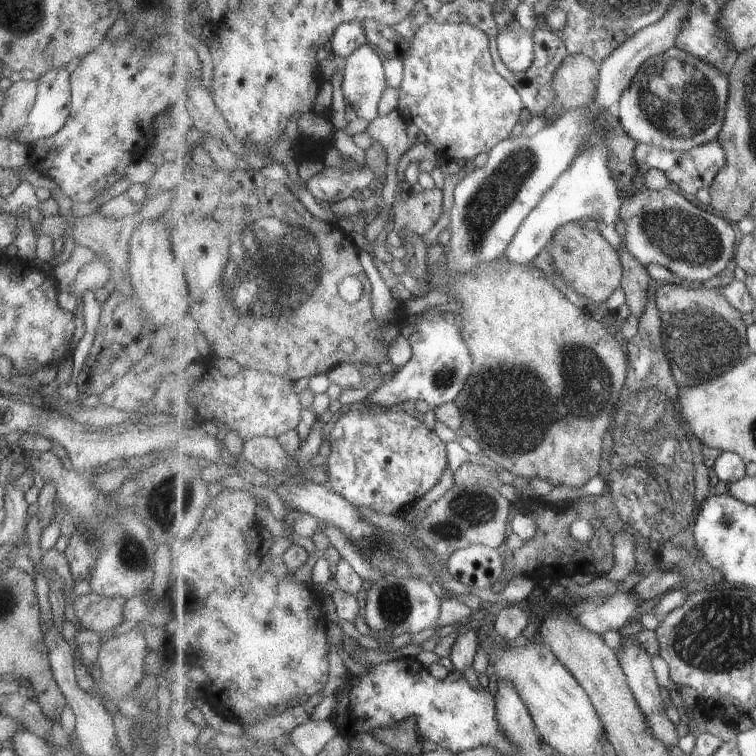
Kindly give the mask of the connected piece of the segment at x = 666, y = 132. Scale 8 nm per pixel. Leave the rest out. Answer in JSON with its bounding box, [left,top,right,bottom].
[617,46,731,151]

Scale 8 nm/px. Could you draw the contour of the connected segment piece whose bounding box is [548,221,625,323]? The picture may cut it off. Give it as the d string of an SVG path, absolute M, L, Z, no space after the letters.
M573 221L562 226L555 234L548 251L553 256L557 272L564 282L581 296L598 304L592 312L593 318L604 323L612 311L612 308L607 307L608 300L618 288L623 287L625 266L621 252L612 246L601 231L586 228L583 221Z

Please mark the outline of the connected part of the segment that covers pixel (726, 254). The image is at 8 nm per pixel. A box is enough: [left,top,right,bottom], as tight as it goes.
[621,188,740,285]

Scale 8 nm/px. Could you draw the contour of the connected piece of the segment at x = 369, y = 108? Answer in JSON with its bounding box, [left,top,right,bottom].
[343,42,389,122]

